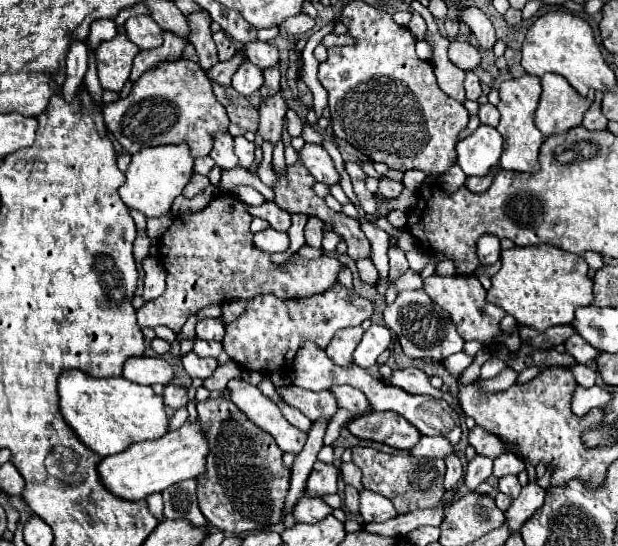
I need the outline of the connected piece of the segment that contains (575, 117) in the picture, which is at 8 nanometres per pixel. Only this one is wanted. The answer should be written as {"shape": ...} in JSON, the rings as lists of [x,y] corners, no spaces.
{"shape":[[[553,72],[541,76],[543,94],[535,110],[535,126],[545,134],[563,134],[565,130],[579,126],[585,110],[591,106],[595,91],[591,89],[587,98],[579,96],[563,76]]]}

